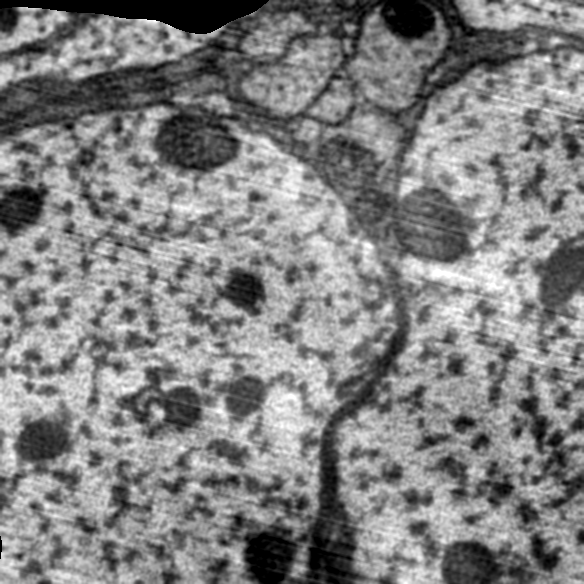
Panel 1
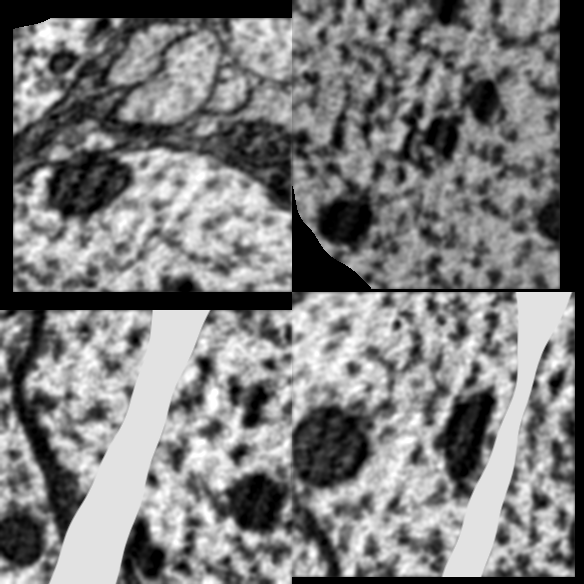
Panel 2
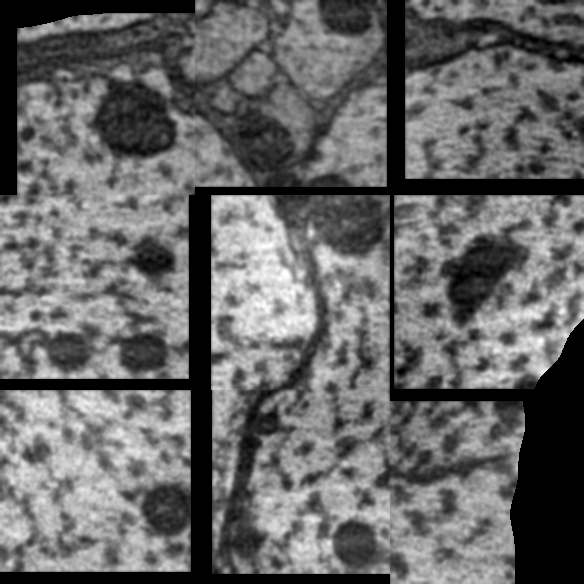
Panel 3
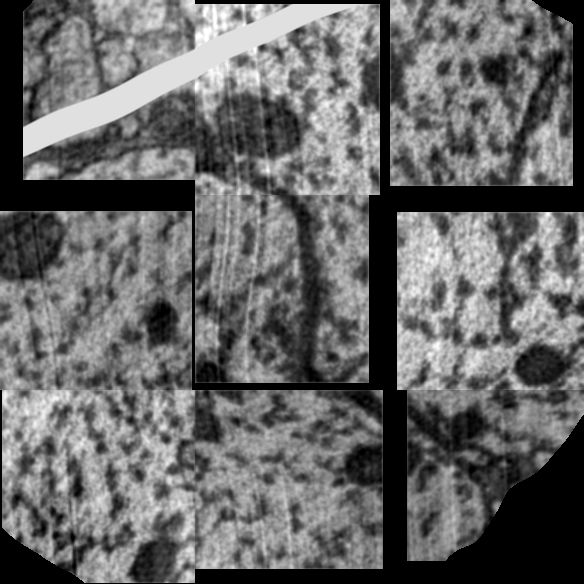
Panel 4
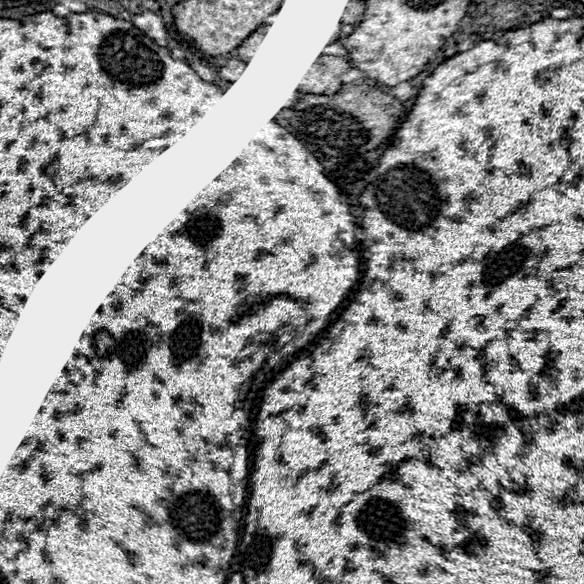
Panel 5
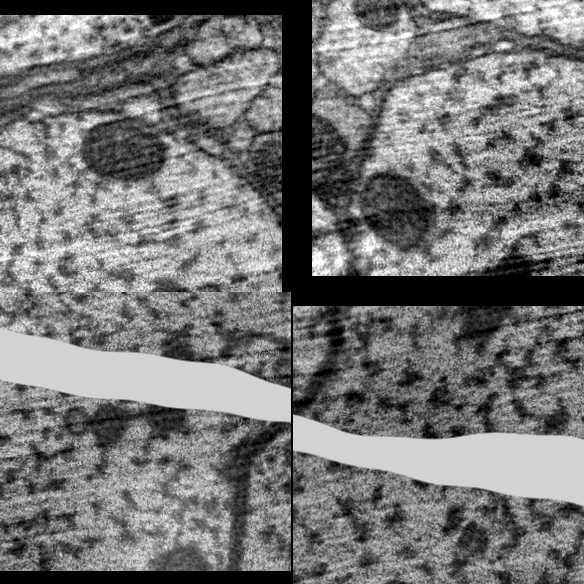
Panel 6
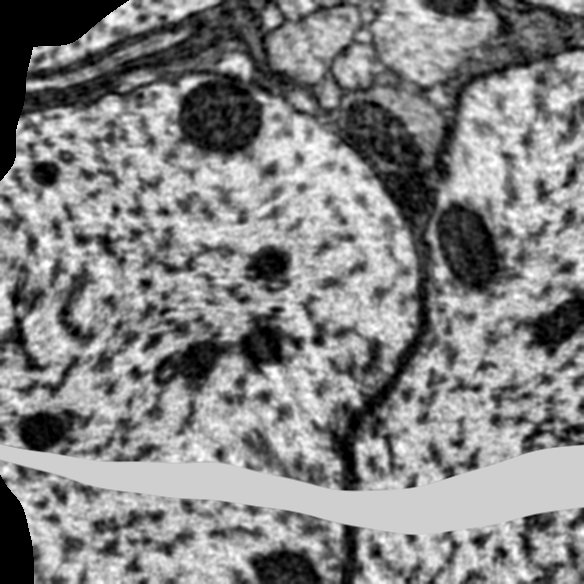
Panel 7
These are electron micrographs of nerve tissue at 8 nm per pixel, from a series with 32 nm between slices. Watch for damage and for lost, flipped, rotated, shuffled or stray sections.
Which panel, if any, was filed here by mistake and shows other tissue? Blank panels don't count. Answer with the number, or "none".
none

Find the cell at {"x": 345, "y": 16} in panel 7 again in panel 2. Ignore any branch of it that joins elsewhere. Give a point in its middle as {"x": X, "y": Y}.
{"x": 172, "y": 97}

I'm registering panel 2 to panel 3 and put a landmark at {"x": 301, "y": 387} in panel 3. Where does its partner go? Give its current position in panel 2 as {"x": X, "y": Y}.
{"x": 49, "y": 343}

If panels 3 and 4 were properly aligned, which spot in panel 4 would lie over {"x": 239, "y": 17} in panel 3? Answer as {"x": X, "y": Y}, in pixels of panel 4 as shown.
{"x": 64, "y": 37}

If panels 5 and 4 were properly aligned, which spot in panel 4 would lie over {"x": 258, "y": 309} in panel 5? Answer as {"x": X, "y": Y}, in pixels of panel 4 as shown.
{"x": 240, "y": 315}

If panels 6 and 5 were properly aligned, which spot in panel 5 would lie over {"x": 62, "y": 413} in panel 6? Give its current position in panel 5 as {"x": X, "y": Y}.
{"x": 93, "y": 335}

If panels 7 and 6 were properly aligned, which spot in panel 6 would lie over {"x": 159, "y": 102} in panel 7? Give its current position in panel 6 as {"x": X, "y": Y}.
{"x": 65, "y": 133}

